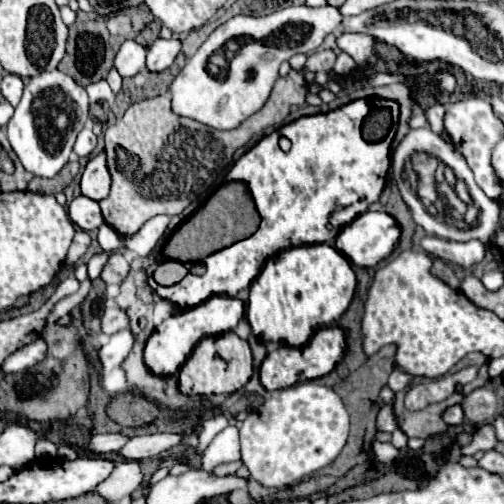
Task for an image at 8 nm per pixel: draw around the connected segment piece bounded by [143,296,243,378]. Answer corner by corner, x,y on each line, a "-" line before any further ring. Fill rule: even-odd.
213,296
213,298
209,298
207,302
203,302
195,308
181,310
181,312
173,314
165,322
161,322
147,340
147,346
145,346
145,352
143,352
147,368
155,376
161,376
161,378
175,374
181,368
181,364
187,360
187,356
193,352
193,348
203,338
223,334
223,332
231,332
241,318
243,318
243,302
237,300
237,298
221,298
221,296

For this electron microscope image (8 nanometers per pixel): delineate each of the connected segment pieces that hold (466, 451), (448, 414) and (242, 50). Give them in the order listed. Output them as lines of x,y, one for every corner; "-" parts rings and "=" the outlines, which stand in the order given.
487,424
475,431
472,442
461,447
463,455
473,456
478,451
488,451
498,444
493,425
=
449,406
443,412
443,422
445,424
453,424
453,426
461,424
463,422
463,410
461,410
461,406
=
291,6
285,10
277,10
269,16
233,16
229,22
221,24
187,60
183,70
175,76
171,84
171,108
177,116
185,116
197,120
205,126
231,130
237,128
245,118
255,114
269,98
273,82
277,78
281,62
289,60
297,52
311,54
321,46
323,38
337,30
341,24
341,14
333,6
309,8
309,6

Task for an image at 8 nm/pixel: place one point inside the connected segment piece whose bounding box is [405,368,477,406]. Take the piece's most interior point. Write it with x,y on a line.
429,391

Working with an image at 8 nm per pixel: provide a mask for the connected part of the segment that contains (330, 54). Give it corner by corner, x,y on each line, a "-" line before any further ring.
323,50
323,52
315,52
307,58
307,68
309,70
327,70
327,68
333,68
335,64
335,52
333,50

